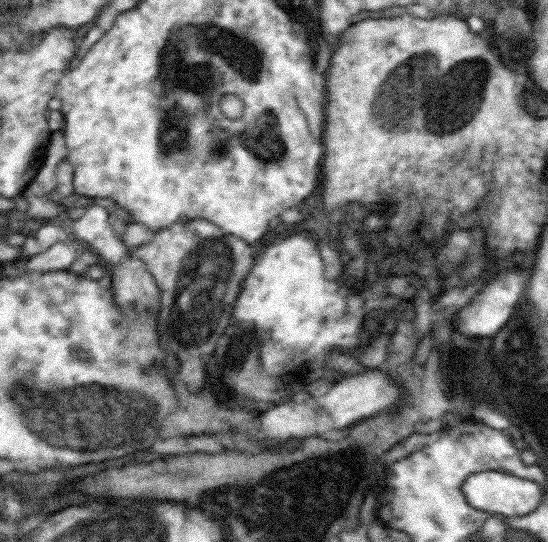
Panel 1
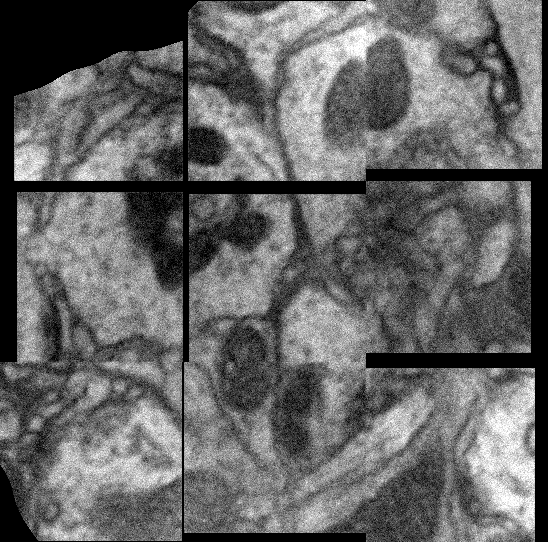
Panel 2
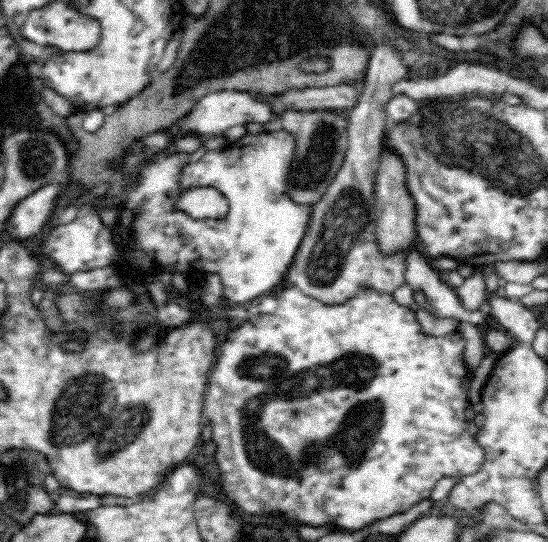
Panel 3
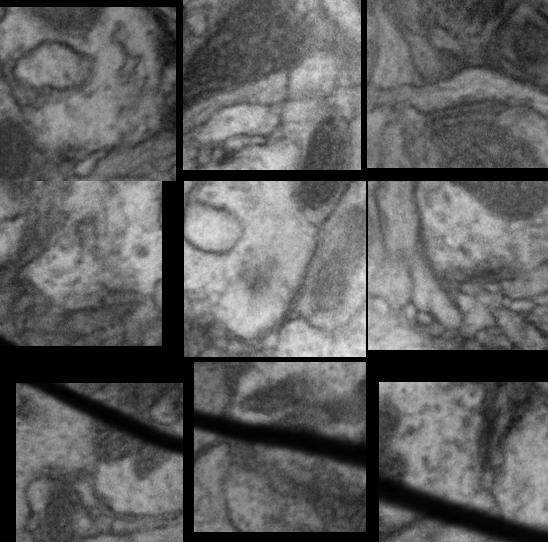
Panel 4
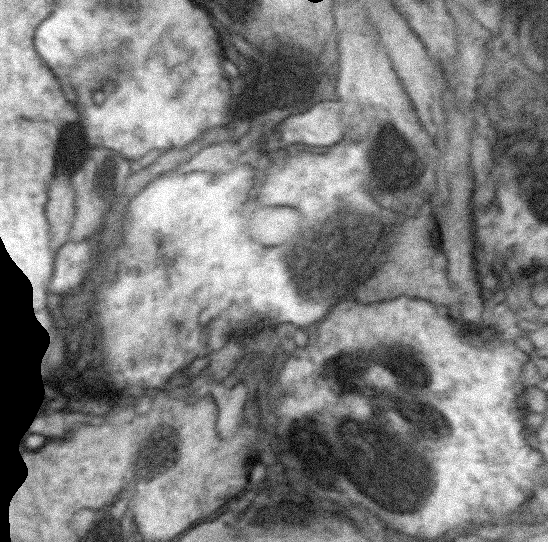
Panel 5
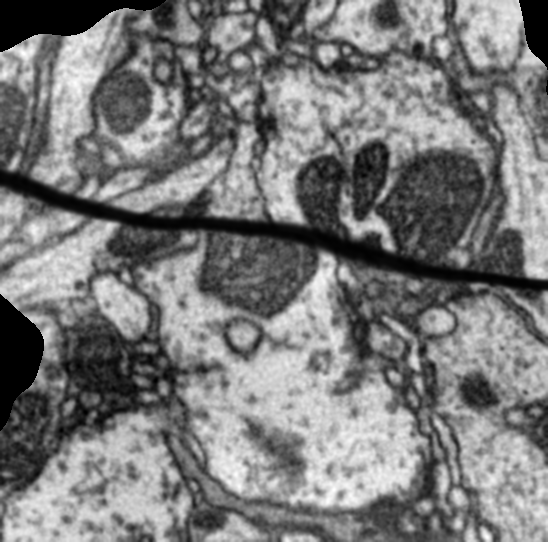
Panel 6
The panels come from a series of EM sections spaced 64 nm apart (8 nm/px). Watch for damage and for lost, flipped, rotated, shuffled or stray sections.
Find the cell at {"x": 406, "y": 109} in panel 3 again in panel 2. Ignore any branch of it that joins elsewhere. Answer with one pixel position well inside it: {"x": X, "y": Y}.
{"x": 254, "y": 508}

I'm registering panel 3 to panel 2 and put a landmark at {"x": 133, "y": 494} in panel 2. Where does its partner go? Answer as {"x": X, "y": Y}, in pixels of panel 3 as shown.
{"x": 490, "y": 177}

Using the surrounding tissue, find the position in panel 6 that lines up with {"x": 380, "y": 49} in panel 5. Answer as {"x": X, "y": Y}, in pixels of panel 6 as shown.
{"x": 32, "y": 263}

